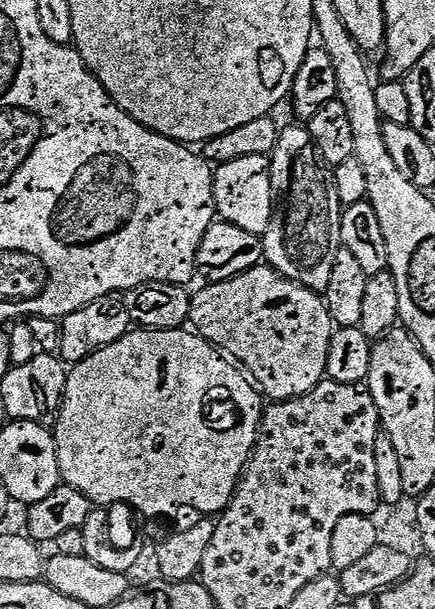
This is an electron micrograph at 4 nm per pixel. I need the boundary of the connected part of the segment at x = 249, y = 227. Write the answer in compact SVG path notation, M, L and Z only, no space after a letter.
M265 155L240 157L240 161L228 161L214 171L214 209L223 223L231 223L247 233L262 237L276 219L276 188L270 177L270 160Z

